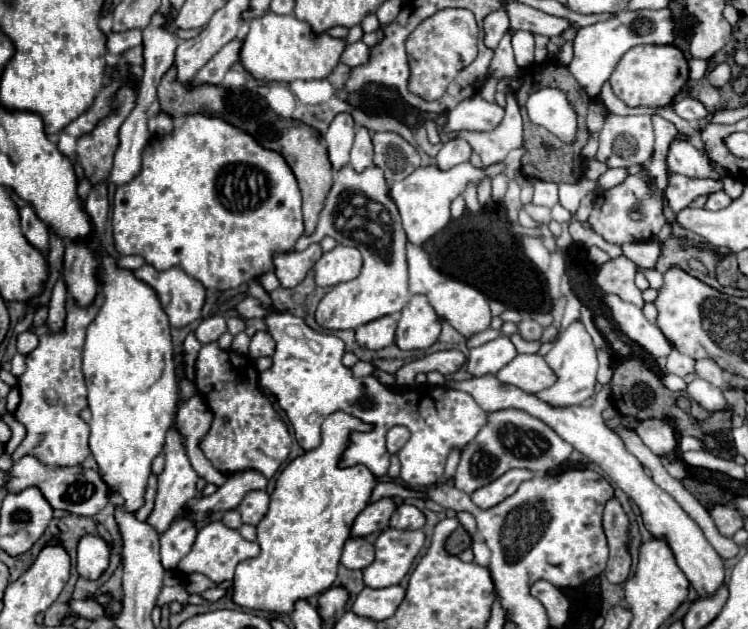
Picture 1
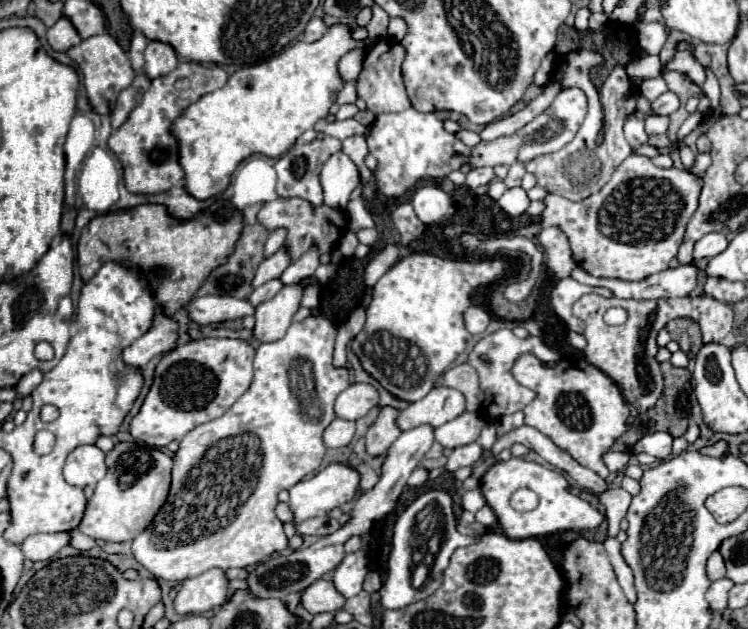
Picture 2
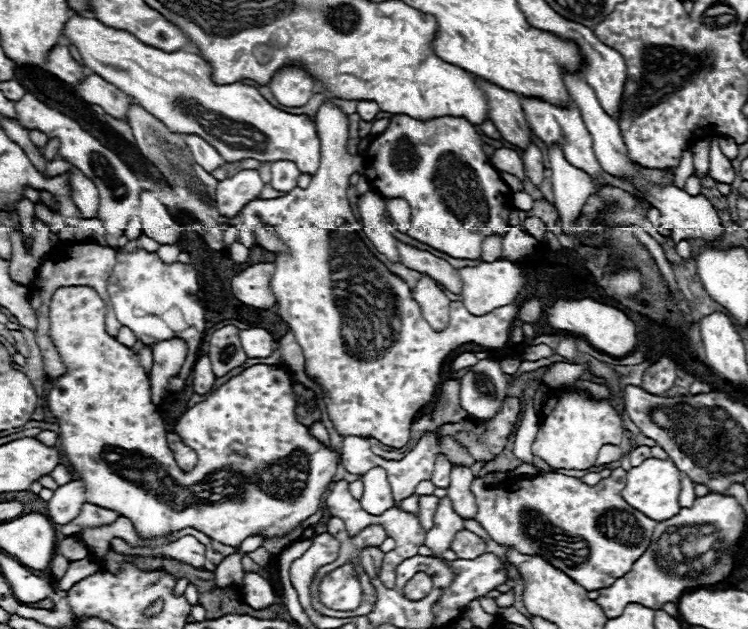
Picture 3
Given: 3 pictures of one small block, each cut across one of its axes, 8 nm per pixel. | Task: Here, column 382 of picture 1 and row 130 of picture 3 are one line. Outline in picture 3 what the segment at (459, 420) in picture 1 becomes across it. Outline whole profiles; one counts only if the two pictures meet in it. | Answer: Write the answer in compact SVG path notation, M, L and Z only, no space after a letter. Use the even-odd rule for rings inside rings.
M406 114L392 116L390 126L372 138L364 152L364 174L372 188L384 198L404 198L410 206L410 226L406 234L422 244L428 244L452 258L480 258L482 240L490 234L504 236L508 232L508 214L512 208L512 190L500 178L492 164L486 164L486 154L480 144L480 134L466 118L440 116L432 120L416 120Z

